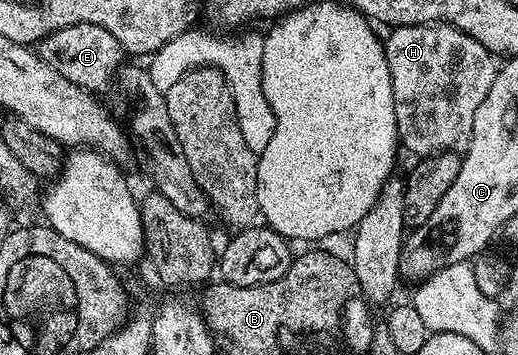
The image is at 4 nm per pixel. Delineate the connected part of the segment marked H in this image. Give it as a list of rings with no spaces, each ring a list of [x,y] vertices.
[[[406,24],[391,28],[385,36],[386,61],[393,82],[394,118],[397,122],[402,149],[417,158],[441,152],[463,152],[472,138],[476,111],[491,89],[498,71],[494,55],[481,42],[469,38],[450,24]]]

